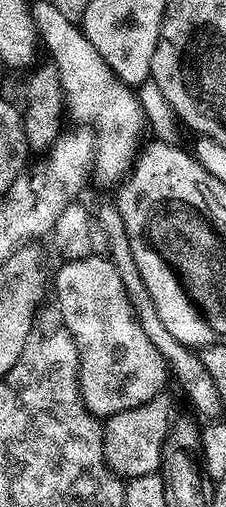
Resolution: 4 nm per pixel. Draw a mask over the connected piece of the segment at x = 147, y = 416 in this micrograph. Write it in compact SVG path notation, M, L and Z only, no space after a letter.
M160 401L144 403L140 407L110 416L103 424L103 429L104 461L113 475L127 481L159 472L160 449L170 431L168 411Z

